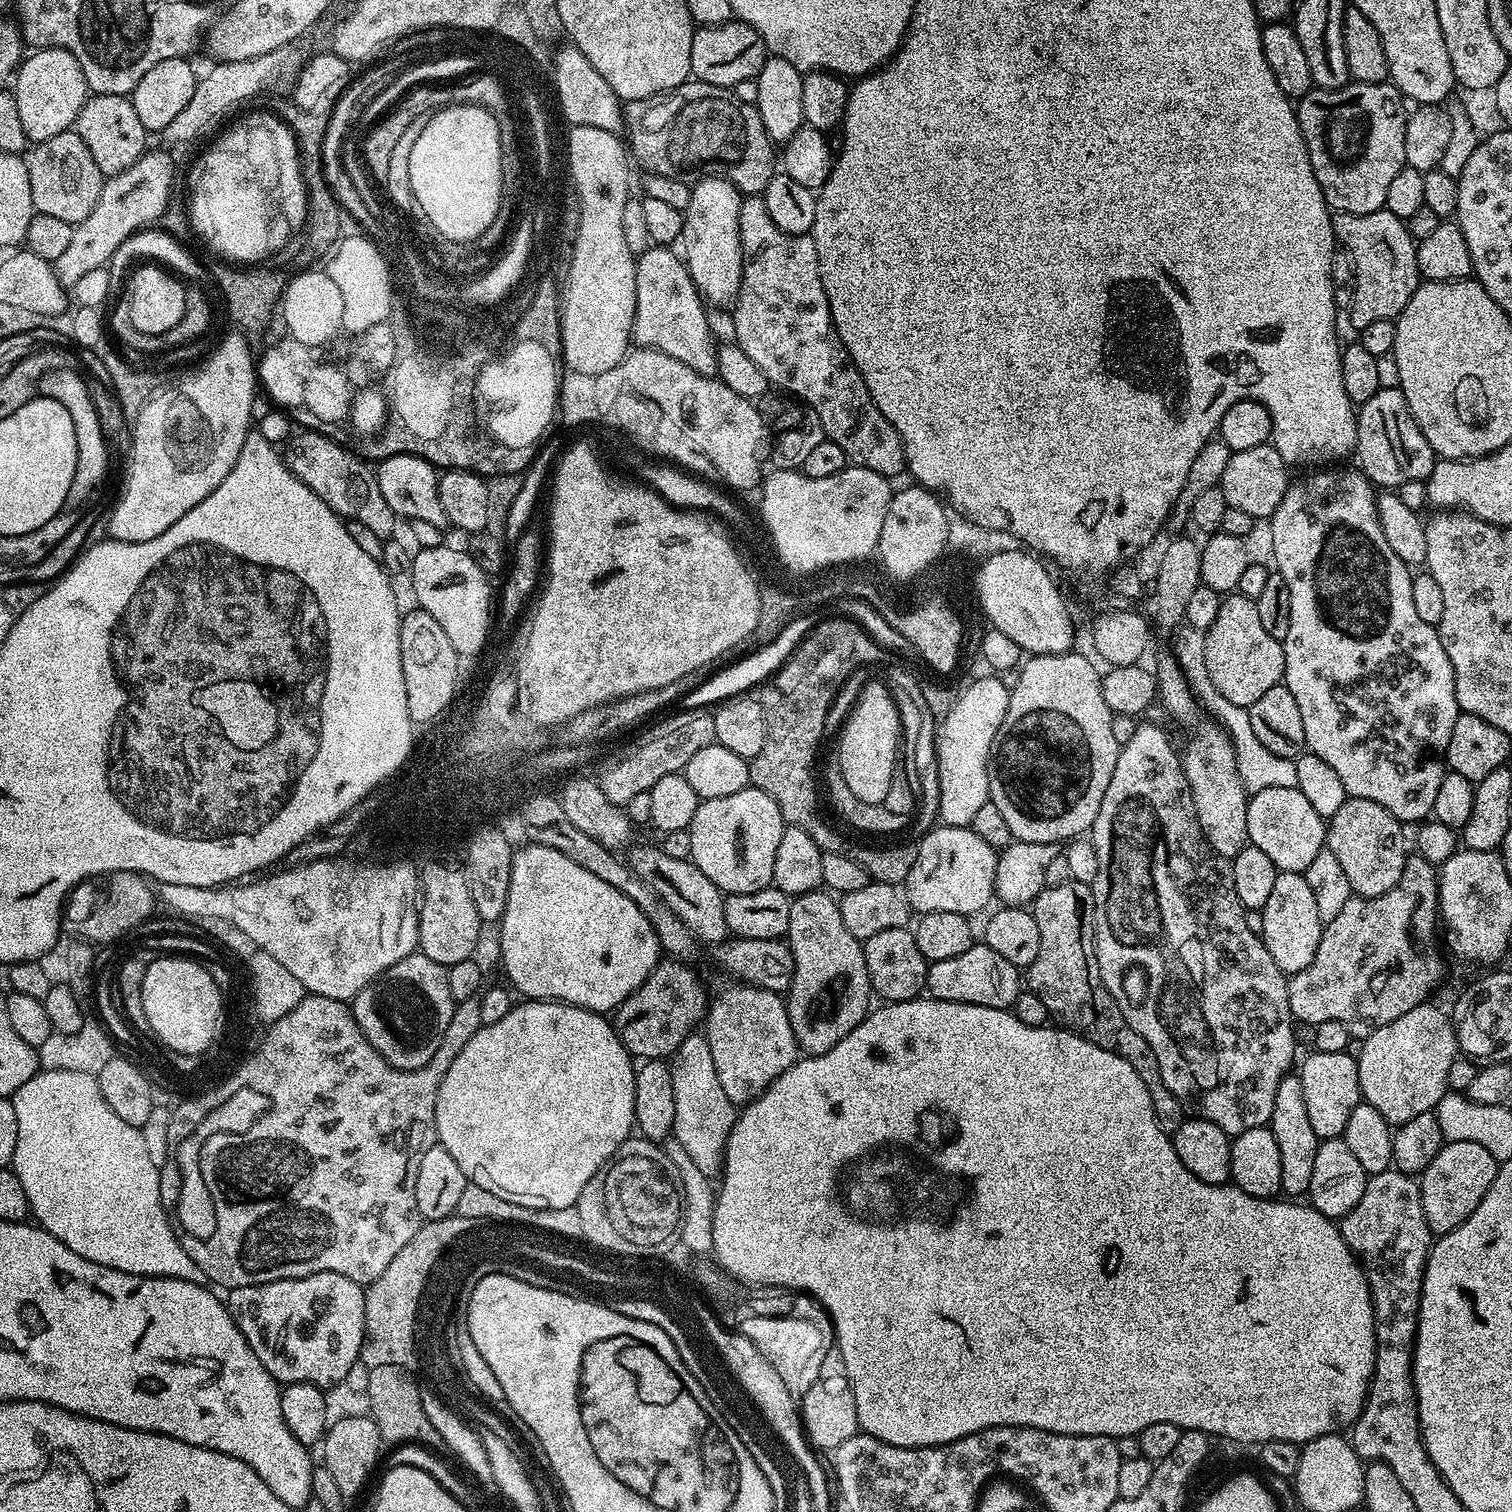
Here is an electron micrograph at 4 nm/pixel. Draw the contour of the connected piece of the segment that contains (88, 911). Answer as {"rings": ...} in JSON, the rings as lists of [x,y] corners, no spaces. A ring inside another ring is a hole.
{"rings":[[[110,872],[98,876],[89,876],[87,880],[76,885],[64,901],[62,928],[65,933],[73,932],[73,937],[89,941],[93,945],[108,944],[119,936],[124,936],[132,927],[143,925],[144,921],[153,919],[155,908],[158,908],[158,896],[153,885],[142,878],[138,872]]]}

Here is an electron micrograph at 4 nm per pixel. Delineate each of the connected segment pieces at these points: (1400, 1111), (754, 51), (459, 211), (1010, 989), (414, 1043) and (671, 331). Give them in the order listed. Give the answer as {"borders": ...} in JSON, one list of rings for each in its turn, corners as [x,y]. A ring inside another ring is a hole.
{"borders":[[[[1432,1002],[1414,1006],[1414,1010],[1406,1010],[1402,1018],[1394,1018],[1394,1022],[1386,1022],[1386,1026],[1378,1026],[1374,1034],[1363,1037],[1360,1052],[1355,1053],[1358,1066],[1358,1082],[1363,1103],[1374,1106],[1382,1118],[1393,1126],[1410,1122],[1410,1118],[1418,1118],[1418,1114],[1433,1111],[1438,1101],[1449,1091],[1448,1075],[1450,1065],[1458,1058],[1456,1042],[1456,1025],[1447,1011],[1435,1008]]],[[[738,19],[727,20],[724,24],[697,27],[692,34],[690,66],[692,76],[702,82],[710,82],[719,88],[735,89],[736,84],[755,81],[766,59],[764,40],[749,24]]],[[[449,104],[429,115],[424,120],[422,134],[406,157],[408,184],[416,199],[423,219],[436,227],[440,238],[467,245],[479,241],[480,235],[498,214],[502,191],[500,183],[504,172],[500,169],[500,120],[488,113],[487,107],[479,104]]],[[[982,942],[973,943],[972,948],[966,950],[966,954],[958,954],[958,958],[933,960],[928,966],[926,992],[933,1000],[1011,1009],[1021,990],[1021,969],[1006,962],[1002,954],[994,954],[994,950]]],[[[417,950],[412,955],[402,958],[402,962],[394,962],[378,977],[377,980],[366,987],[350,1001],[352,1017],[358,1022],[362,1034],[398,1070],[418,1070],[434,1058],[434,1054],[440,1049],[442,1038],[450,1026],[450,1018],[454,1001],[450,994],[450,982],[448,970],[445,965],[434,962],[434,958],[426,958],[423,952]]],[[[649,246],[636,257],[636,313],[632,340],[639,347],[670,354],[670,358],[678,358],[704,376],[715,377],[717,345],[712,344],[712,328],[704,313],[705,301],[694,286],[683,259],[672,251],[668,246]]]]}

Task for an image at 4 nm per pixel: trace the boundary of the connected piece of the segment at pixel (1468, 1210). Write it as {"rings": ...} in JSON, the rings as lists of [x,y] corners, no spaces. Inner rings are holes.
{"rings":[[[1447,1141],[1434,1156],[1434,1161],[1420,1174],[1419,1186],[1423,1200],[1423,1214],[1433,1235],[1441,1236],[1461,1225],[1477,1209],[1493,1184],[1499,1161],[1478,1142]]]}

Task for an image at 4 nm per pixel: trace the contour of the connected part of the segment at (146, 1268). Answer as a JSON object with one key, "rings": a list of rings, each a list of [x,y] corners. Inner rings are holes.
{"rings":[[[78,1070],[37,1071],[30,1082],[10,1097],[18,1117],[18,1146],[10,1168],[28,1199],[35,1223],[45,1228],[74,1254],[82,1254],[98,1266],[139,1276],[165,1276],[204,1284],[202,1270],[182,1250],[160,1197],[160,1169],[154,1166],[143,1142],[141,1129],[126,1126],[102,1098],[95,1075]]]}

